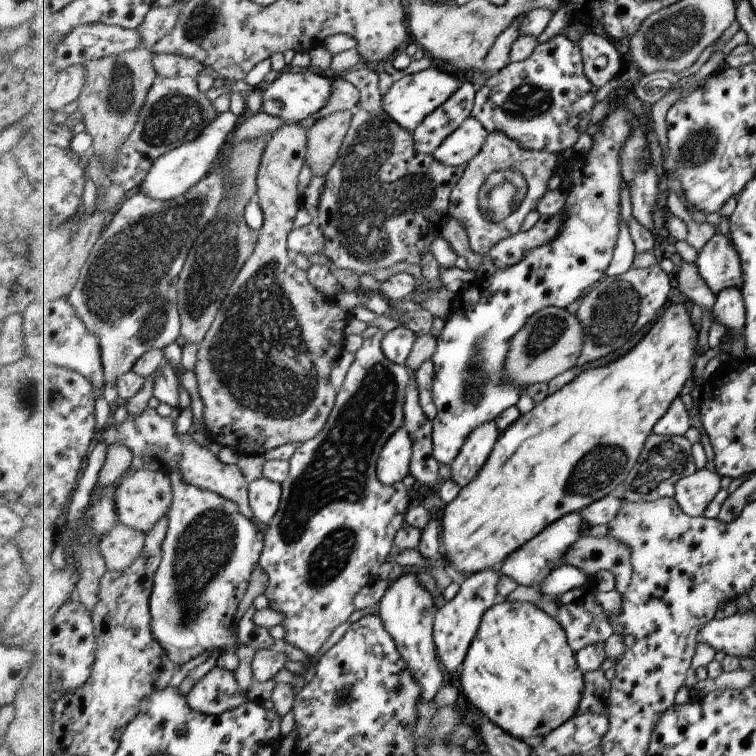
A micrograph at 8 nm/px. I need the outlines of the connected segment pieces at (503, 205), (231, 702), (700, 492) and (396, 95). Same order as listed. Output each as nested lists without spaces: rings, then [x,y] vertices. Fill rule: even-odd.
[[[503,132],[489,133],[485,146],[468,163],[461,180],[453,188],[450,204],[450,216],[459,220],[467,229],[471,248],[483,256],[509,236],[517,234],[523,227],[529,212],[537,209],[539,200],[548,192],[547,184],[558,172],[559,156],[547,150],[525,150],[513,138]]]
[[[217,666],[196,682],[187,694],[187,702],[193,710],[211,716],[233,710],[249,699],[241,692],[236,673]]]
[[[707,466],[679,480],[674,497],[683,512],[698,517],[707,510],[707,506],[719,494],[721,488],[723,488],[723,477],[714,468]]]
[[[435,65],[418,73],[405,75],[401,80],[396,81],[393,88],[383,95],[383,107],[403,128],[414,133],[416,128],[437,108],[443,106],[461,86],[463,82],[458,79],[454,71],[445,68],[441,70]]]

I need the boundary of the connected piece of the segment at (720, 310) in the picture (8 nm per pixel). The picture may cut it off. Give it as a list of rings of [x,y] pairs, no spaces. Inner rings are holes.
[[[727,288],[717,295],[713,306],[715,318],[729,328],[735,338],[743,338],[746,327],[746,302],[742,290]]]

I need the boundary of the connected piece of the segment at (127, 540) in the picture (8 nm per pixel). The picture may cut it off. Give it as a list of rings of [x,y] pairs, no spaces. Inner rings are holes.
[[[121,522],[100,542],[100,552],[109,571],[123,572],[144,552],[146,533]]]

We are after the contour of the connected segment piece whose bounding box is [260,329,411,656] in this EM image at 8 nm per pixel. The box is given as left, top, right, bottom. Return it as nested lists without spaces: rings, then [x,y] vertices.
[[[380,329],[373,336],[364,339],[363,344],[354,353],[354,360],[351,363],[345,379],[338,390],[337,406],[333,408],[332,415],[329,417],[328,423],[325,428],[319,432],[317,436],[311,438],[302,445],[299,445],[299,450],[295,452],[295,456],[291,458],[291,470],[289,478],[282,484],[282,498],[279,510],[276,516],[269,524],[269,530],[265,535],[265,546],[260,558],[260,566],[268,575],[268,587],[265,590],[265,596],[271,603],[271,608],[277,612],[285,614],[285,622],[283,626],[286,629],[286,637],[281,642],[282,647],[295,648],[299,652],[313,656],[321,648],[323,644],[331,638],[331,634],[335,632],[335,628],[339,624],[349,622],[349,618],[355,612],[355,596],[359,594],[361,588],[373,584],[377,578],[384,575],[382,567],[388,560],[390,553],[393,551],[393,544],[395,544],[397,532],[400,532],[401,527],[404,526],[406,514],[411,504],[409,500],[409,492],[402,488],[401,483],[395,486],[386,485],[381,482],[378,476],[378,460],[384,446],[388,440],[403,426],[405,420],[405,396],[407,396],[407,388],[411,384],[411,376],[409,376],[409,368],[407,365],[400,365],[390,361],[382,349],[383,338],[385,333]]]

